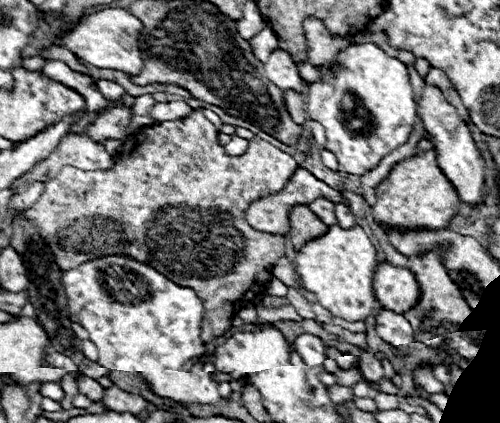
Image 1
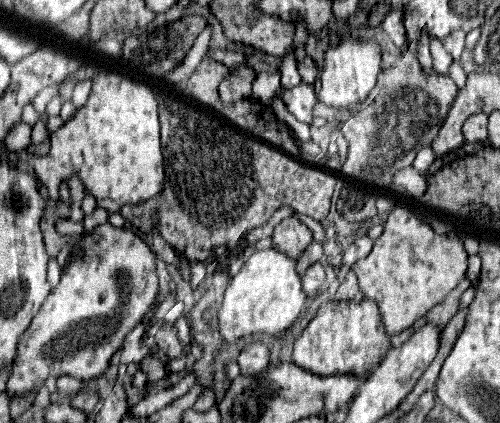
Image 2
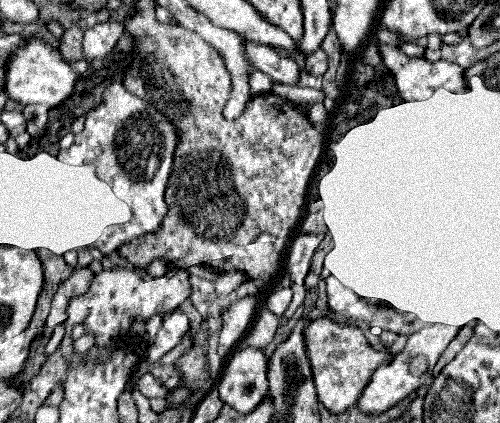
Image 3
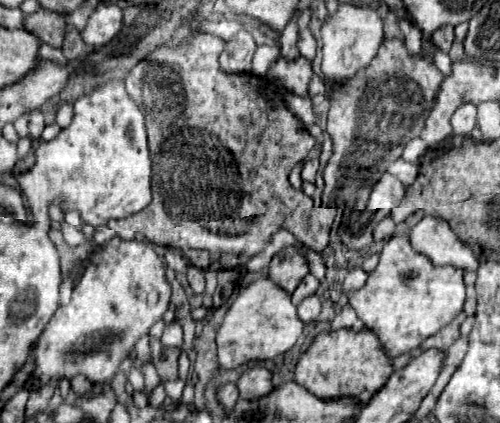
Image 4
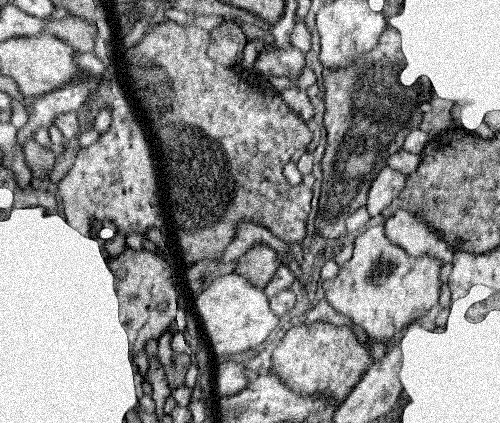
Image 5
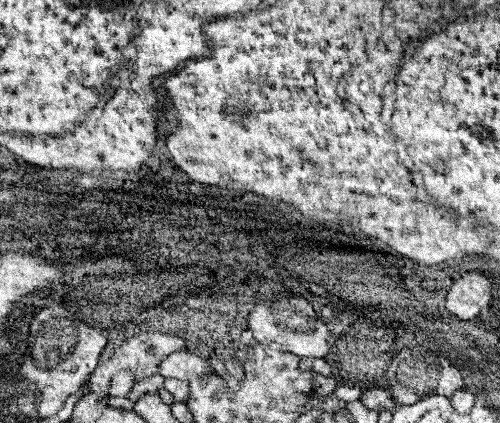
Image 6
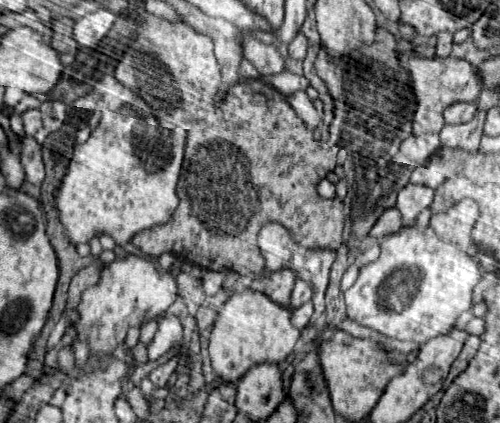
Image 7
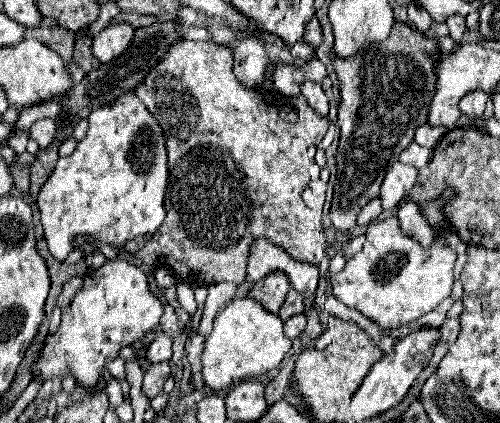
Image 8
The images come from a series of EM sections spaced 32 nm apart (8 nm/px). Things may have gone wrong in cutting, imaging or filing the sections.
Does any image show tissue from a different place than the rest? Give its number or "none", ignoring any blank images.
6

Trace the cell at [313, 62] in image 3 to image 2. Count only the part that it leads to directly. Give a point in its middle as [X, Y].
[308, 69]

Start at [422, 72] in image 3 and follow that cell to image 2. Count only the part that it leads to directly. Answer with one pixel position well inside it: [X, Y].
[485, 93]

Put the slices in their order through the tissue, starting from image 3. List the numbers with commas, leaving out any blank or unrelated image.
3, 7, 1, 8, 5, 4, 2

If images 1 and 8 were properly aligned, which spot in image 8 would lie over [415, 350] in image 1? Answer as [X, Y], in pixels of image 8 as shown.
[183, 419]

